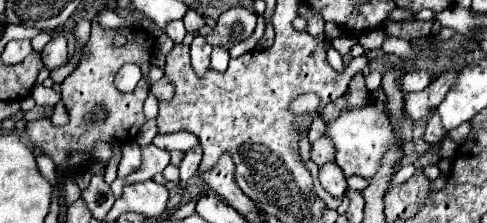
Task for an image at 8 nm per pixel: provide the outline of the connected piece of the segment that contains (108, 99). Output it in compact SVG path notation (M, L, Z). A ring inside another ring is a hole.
M92 20L92 34L88 40L88 56L82 58L82 62L78 64L78 68L62 82L62 100L66 104L70 122L66 126L54 126L54 124L46 124L46 120L32 120L26 124L26 134L30 138L30 142L38 148L42 148L42 152L46 156L50 156L54 160L56 166L60 166L62 170L78 170L80 166L88 166L90 158L84 158L86 152L90 152L94 148L96 142L110 142L110 140L124 140L124 142L132 142L136 140L140 126L146 122L144 112L142 112L142 104L148 96L148 82L146 82L146 74L150 70L150 56L154 52L154 36L146 30L134 30L134 28L102 28L98 24L98 20ZM114 33L124 34L128 38L128 42L122 48L116 48L112 44ZM124 64L138 64L142 70L142 80L138 82L136 90L132 94L124 94L114 86L114 76L118 72L120 66ZM102 104L108 112L106 120L100 124L92 124L90 114L92 108Z

